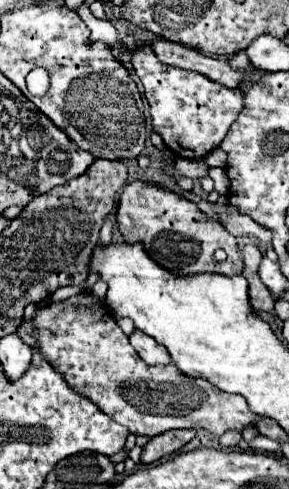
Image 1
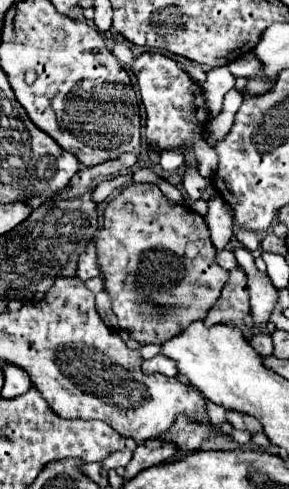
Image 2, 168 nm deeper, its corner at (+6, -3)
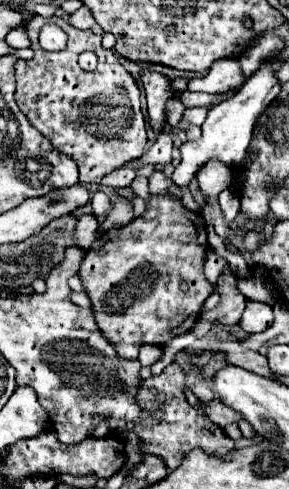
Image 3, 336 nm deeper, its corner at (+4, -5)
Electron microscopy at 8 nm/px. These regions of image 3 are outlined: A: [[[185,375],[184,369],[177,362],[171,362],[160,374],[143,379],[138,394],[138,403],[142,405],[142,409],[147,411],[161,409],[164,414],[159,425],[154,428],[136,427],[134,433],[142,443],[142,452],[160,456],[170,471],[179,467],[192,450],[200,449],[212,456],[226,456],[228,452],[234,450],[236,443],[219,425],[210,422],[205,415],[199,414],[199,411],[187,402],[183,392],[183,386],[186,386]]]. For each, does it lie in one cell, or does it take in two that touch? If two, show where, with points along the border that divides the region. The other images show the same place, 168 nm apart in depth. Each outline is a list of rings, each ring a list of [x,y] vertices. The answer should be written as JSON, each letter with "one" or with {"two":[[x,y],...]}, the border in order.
{"A":"one"}

